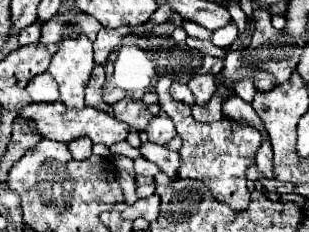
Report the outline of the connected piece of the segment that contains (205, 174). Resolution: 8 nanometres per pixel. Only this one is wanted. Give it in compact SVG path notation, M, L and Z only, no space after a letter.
M161 78L155 86L155 92L159 96L161 108L169 114L173 120L177 134L183 140L183 146L179 150L181 154L181 168L179 178L199 178L217 200L223 200L233 210L245 210L249 206L249 188L245 184L245 172L249 166L255 164L255 154L261 146L261 134L251 126L241 126L235 120L223 118L219 122L201 124L191 116L191 106L185 102L179 102L169 92L171 78Z

